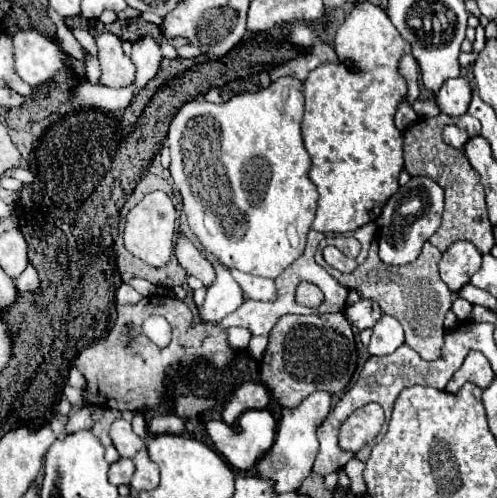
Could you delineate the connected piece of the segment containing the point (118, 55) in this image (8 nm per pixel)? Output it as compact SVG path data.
M104 32L96 39L99 48L101 76L99 84L109 88L123 88L135 80L135 66L130 57L123 54L122 41L110 32Z

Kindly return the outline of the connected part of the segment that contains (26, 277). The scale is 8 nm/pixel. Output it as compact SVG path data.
M27 264L25 272L21 272L21 276L17 278L17 288L21 292L35 292L39 288L39 276L31 264Z

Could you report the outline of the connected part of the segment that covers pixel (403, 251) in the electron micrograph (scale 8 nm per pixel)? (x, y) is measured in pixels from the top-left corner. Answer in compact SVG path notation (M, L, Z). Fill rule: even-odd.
M413 176L405 186L393 194L381 216L377 218L379 224L379 258L385 264L409 264L419 254L423 244L437 232L441 226L443 214L443 190L431 178Z

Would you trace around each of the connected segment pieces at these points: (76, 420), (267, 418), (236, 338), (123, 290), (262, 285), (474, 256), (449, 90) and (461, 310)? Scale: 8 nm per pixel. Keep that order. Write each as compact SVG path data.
M85 406L85 408L79 408L77 412L73 410L69 420L67 420L67 424L65 424L65 428L69 428L71 432L73 430L81 430L81 428L91 428L93 426L93 420L91 420L91 410L93 408L95 406Z
M245 410L235 426L225 424L223 420L209 420L205 428L217 452L237 470L253 470L259 456L265 454L265 450L269 450L269 446L275 442L275 418L267 410Z
M231 326L227 330L227 342L229 346L233 346L235 350L245 350L247 344L251 340L251 332L245 330L245 328L237 328L237 326Z
M123 283L116 292L116 303L120 305L136 304L142 296L131 286Z
M231 270L231 276L243 290L243 298L253 298L253 300L275 300L275 284L269 278L261 276L251 276L243 274L239 270Z
M469 240L453 242L439 262L441 280L449 286L451 292L461 290L471 276L481 268L481 254Z
M451 78L435 94L435 102L443 114L461 116L471 102L471 84L465 78Z
M455 298L451 308L453 308L453 312L457 314L459 320L467 320L471 316L471 304L467 300L463 300L463 298Z

